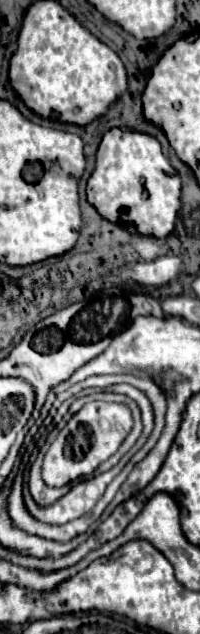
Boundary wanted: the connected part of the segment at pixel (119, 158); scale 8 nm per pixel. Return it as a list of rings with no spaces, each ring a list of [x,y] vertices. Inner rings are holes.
[[[111,129],[103,135],[97,165],[87,183],[87,201],[111,223],[147,237],[167,237],[181,207],[181,179],[163,157],[155,137]]]

